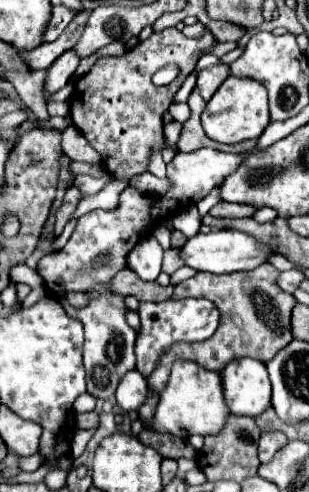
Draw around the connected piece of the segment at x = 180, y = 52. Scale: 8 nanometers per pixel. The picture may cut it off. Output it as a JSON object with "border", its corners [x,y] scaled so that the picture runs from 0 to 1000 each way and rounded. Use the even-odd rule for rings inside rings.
{"border":[[[570,55],[495,65],[469,83],[450,83],[392,116],[320,116],[301,144],[269,152],[230,193],[230,242],[282,287],[327,311],[340,343],[385,364],[424,364],[476,343],[482,315],[528,287],[528,226],[560,209],[566,189],[599,157],[631,144],[638,120],[683,104],[696,75],[663,59],[657,75],[605,79]],[[547,128],[579,128],[586,152],[540,177],[502,177],[489,157]]]}

